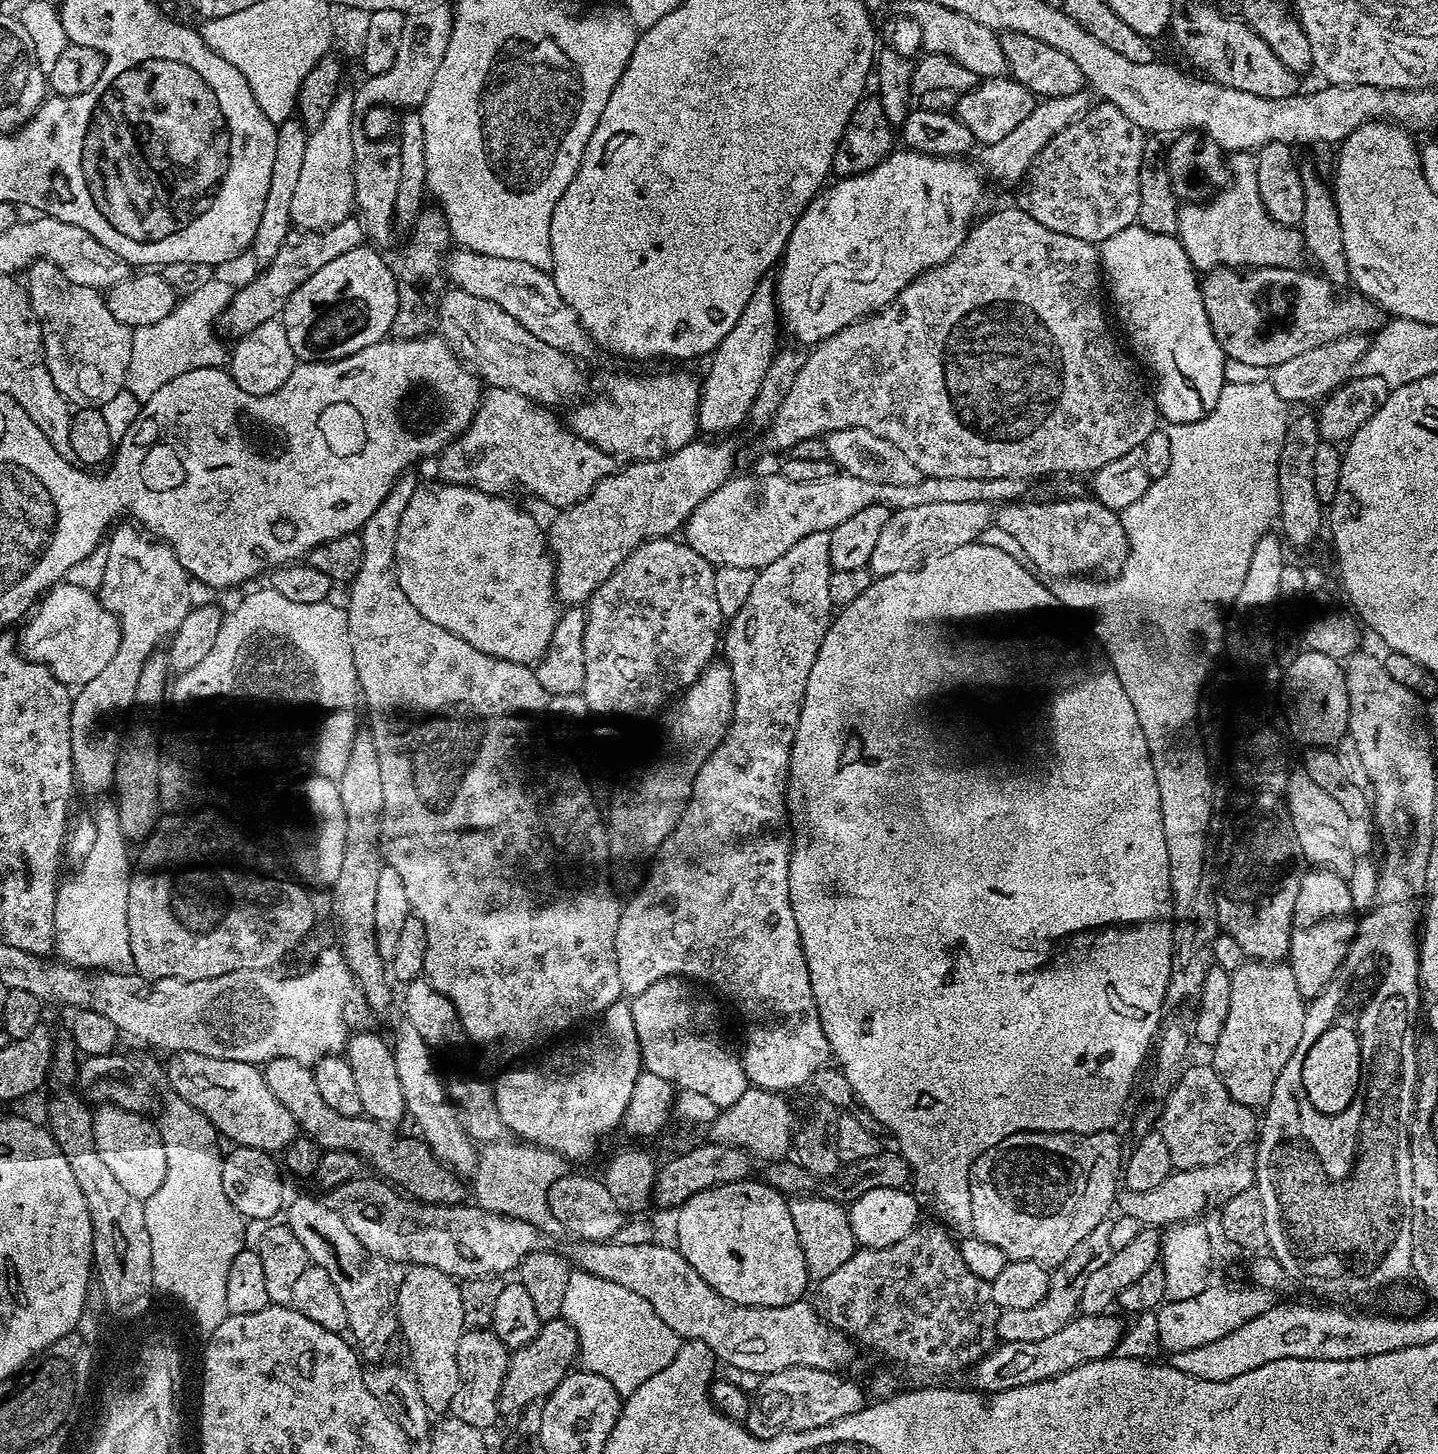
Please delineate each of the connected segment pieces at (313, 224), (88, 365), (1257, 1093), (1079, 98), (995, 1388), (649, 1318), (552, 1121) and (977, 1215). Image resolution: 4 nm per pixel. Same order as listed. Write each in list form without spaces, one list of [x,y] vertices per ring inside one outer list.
[[[342,90],[330,102],[322,126],[311,129],[306,142],[306,159],[302,161],[302,175],[290,202],[293,225],[300,230],[323,230],[342,220],[349,219],[354,208],[354,142],[352,141],[352,116],[356,112],[353,93]]]
[[[36,260],[27,269],[26,287],[34,314],[40,323],[40,342],[44,361],[50,370],[54,386],[68,399],[69,405],[76,408],[103,409],[116,395],[125,391],[124,379],[130,362],[133,329],[127,328],[114,314],[110,314],[108,301],[97,289],[90,286],[78,286],[70,282],[58,266],[49,260]]]
[[[1251,958],[1232,973],[1230,1008],[1218,1042],[1211,1049],[1210,1063],[1226,1086],[1230,1098],[1253,1110],[1267,1105],[1282,1066],[1294,1052],[1302,1036],[1306,1011],[1305,997],[1294,982],[1292,968],[1286,962],[1261,962]]]
[[[1078,91],[1070,93],[1069,96],[1049,96],[1041,99],[1036,108],[1030,110],[1030,115],[1017,128],[1010,130],[1006,138],[1002,138],[1002,142],[989,144],[983,149],[983,171],[988,171],[996,180],[1005,180],[1006,183],[1012,184],[1011,186],[1019,185],[1038,150],[1042,150],[1042,146],[1046,146],[1046,142],[1050,142],[1050,138],[1054,138],[1054,134],[1061,132],[1071,120],[1088,111],[1090,100],[1084,95],[1083,91]]]
[[[1113,1314],[1098,1316],[1073,1316],[1062,1330],[1042,1338],[1038,1342],[1000,1342],[992,1351],[983,1353],[972,1368],[973,1389],[981,1392],[1001,1392],[1014,1386],[1026,1386],[1039,1380],[1049,1380],[1051,1376],[1062,1374],[1079,1364],[1101,1360],[1113,1355],[1124,1335],[1125,1325]]]
[[[579,1270],[570,1274],[560,1316],[572,1327],[578,1338],[578,1364],[585,1372],[602,1374],[622,1398],[634,1394],[646,1378],[674,1362],[682,1343],[680,1336],[654,1314],[654,1306],[646,1298],[638,1298],[634,1290],[606,1282]]]
[[[627,999],[614,1001],[599,1017],[596,1029],[589,1036],[576,1040],[573,1044],[564,1044],[561,1048],[552,1048],[541,1054],[529,1064],[520,1064],[517,1068],[508,1068],[497,1080],[494,1080],[496,1105],[505,1129],[513,1137],[538,1148],[548,1148],[569,1162],[588,1160],[596,1152],[596,1146],[603,1136],[608,1136],[617,1127],[621,1127],[626,1106],[630,1102],[630,1093],[634,1082],[642,1071],[638,1030],[634,1030],[632,1005]]]
[[[1112,1130],[1091,1132],[1090,1134],[1082,1134],[1081,1132],[1019,1132],[1018,1134],[1010,1134],[1010,1138],[1002,1138],[1002,1142],[998,1142],[998,1146],[990,1146],[990,1150],[983,1152],[972,1164],[970,1170],[971,1235],[982,1238],[982,1242],[990,1242],[990,1246],[998,1246],[998,1250],[1002,1250],[1002,1254],[1008,1260],[1029,1260],[1045,1266],[1061,1264],[1066,1258],[1066,1254],[1070,1254],[1070,1250],[1074,1250],[1074,1246],[1078,1246],[1078,1242],[1082,1242],[1082,1238],[1086,1238],[1086,1234],[1090,1234],[1090,1230],[1094,1230],[1094,1226],[1098,1226],[1098,1222],[1109,1219],[1110,1213],[1108,1211],[1114,1208],[1117,1203],[1118,1181],[1122,1176],[1122,1152],[1120,1156],[1120,1140],[1115,1136],[1116,1134]]]

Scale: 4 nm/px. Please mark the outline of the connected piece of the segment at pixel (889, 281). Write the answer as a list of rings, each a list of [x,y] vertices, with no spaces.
[[[893,150],[870,170],[866,170],[862,174],[833,179],[827,187],[817,192],[816,197],[804,207],[804,213],[798,218],[798,222],[788,239],[788,245],[784,247],[784,254],[778,261],[780,277],[775,277],[774,283],[776,286],[776,306],[779,319],[782,321],[783,331],[785,328],[796,339],[793,341],[799,342],[801,345],[815,346],[821,340],[833,336],[838,330],[842,330],[847,324],[853,324],[861,316],[871,316],[873,312],[885,308],[915,276],[919,276],[921,272],[929,268],[936,268],[947,262],[960,249],[962,242],[968,236],[974,221],[977,219],[976,207],[980,204],[981,173],[979,171],[976,173],[966,161],[967,159],[964,158],[931,156],[925,152]]]

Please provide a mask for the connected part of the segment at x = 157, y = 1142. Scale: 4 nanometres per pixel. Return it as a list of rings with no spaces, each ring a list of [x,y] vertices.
[[[101,1104],[92,1114],[98,1155],[114,1173],[115,1180],[142,1201],[149,1200],[166,1178],[166,1146],[162,1146],[159,1127],[148,1119],[147,1115],[122,1110],[113,1104]]]

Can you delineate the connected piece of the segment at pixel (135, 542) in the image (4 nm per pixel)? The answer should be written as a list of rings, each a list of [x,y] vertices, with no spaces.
[[[117,523],[107,537],[106,570],[98,589],[100,603],[120,624],[121,642],[110,664],[95,678],[90,678],[90,682],[79,685],[72,697],[72,774],[75,783],[88,792],[104,792],[113,787],[118,751],[116,716],[133,707],[143,663],[174,636],[187,612],[194,607],[192,592],[188,589],[188,571],[178,562],[172,547],[145,534],[135,523],[127,523]]]

